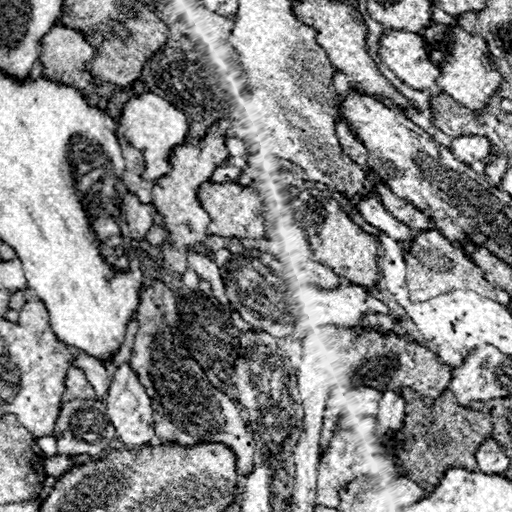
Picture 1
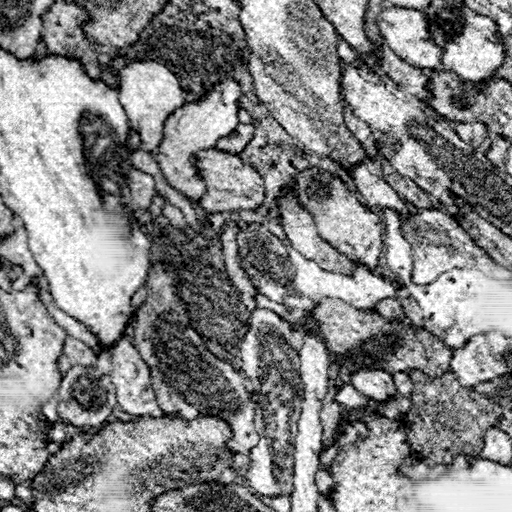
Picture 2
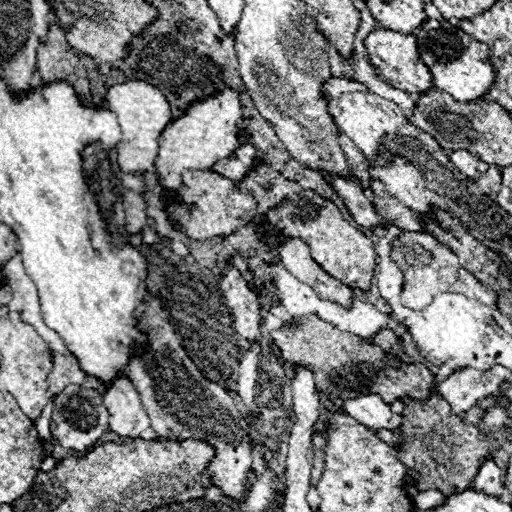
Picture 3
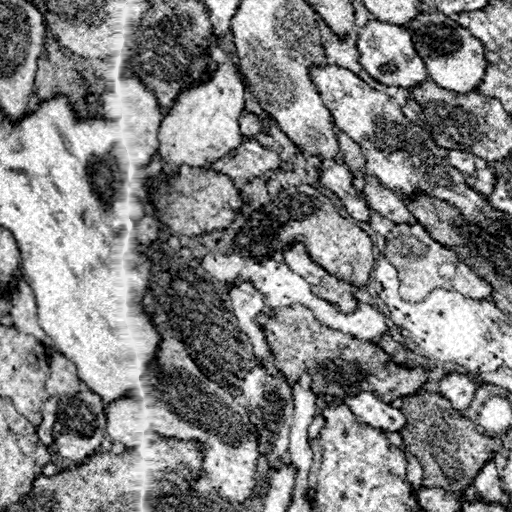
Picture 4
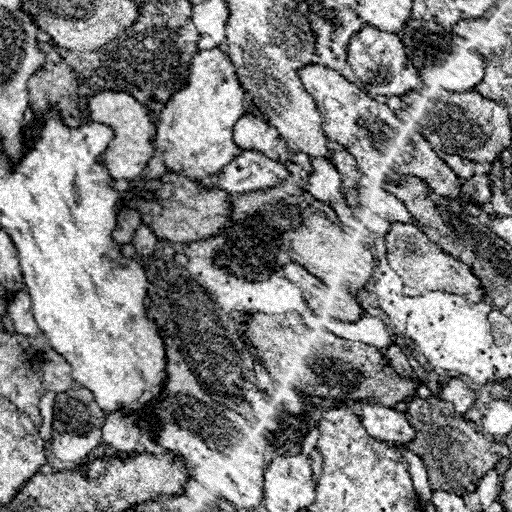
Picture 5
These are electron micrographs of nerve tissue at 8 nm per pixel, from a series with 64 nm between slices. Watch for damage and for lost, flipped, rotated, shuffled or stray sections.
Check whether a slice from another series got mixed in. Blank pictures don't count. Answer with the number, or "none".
none

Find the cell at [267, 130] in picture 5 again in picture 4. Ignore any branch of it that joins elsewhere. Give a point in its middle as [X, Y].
[250, 125]

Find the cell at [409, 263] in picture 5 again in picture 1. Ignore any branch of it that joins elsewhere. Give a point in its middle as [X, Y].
[435, 266]

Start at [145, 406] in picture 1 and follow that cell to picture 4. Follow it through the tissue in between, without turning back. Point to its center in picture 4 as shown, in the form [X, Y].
[127, 423]

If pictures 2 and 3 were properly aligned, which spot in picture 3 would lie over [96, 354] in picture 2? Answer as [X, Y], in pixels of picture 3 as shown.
[88, 372]

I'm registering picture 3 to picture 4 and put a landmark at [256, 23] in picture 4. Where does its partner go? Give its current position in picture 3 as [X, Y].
[256, 28]

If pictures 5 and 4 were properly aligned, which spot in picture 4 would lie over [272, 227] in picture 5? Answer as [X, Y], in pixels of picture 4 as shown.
[274, 218]

